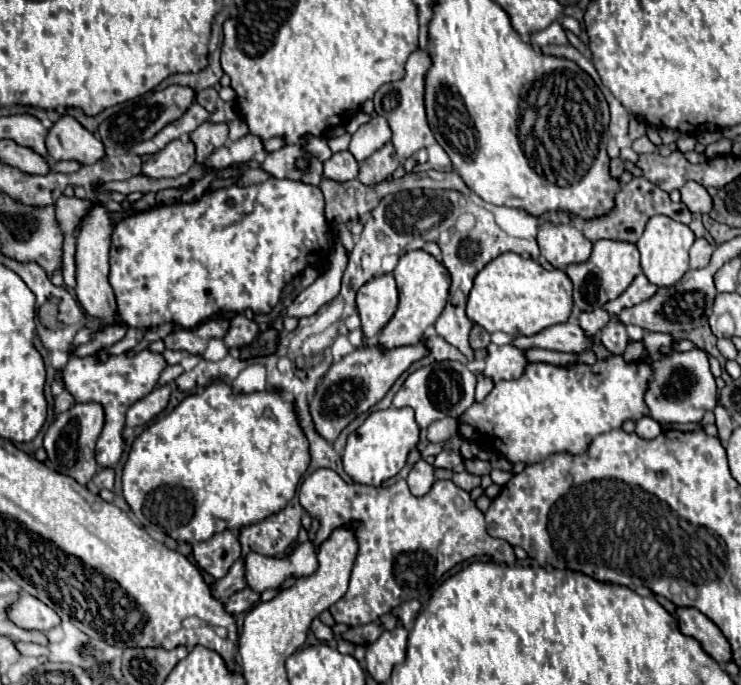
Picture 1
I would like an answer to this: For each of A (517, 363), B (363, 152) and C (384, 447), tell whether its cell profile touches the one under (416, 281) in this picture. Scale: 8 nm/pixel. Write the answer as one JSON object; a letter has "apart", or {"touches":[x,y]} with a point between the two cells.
{"A":"apart","B":"apart","C":"apart"}

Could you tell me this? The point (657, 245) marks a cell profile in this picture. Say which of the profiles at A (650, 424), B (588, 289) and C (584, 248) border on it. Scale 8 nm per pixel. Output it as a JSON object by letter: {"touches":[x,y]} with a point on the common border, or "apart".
{"A":"apart","B":{"touches":[639,257]},"C":"apart"}

